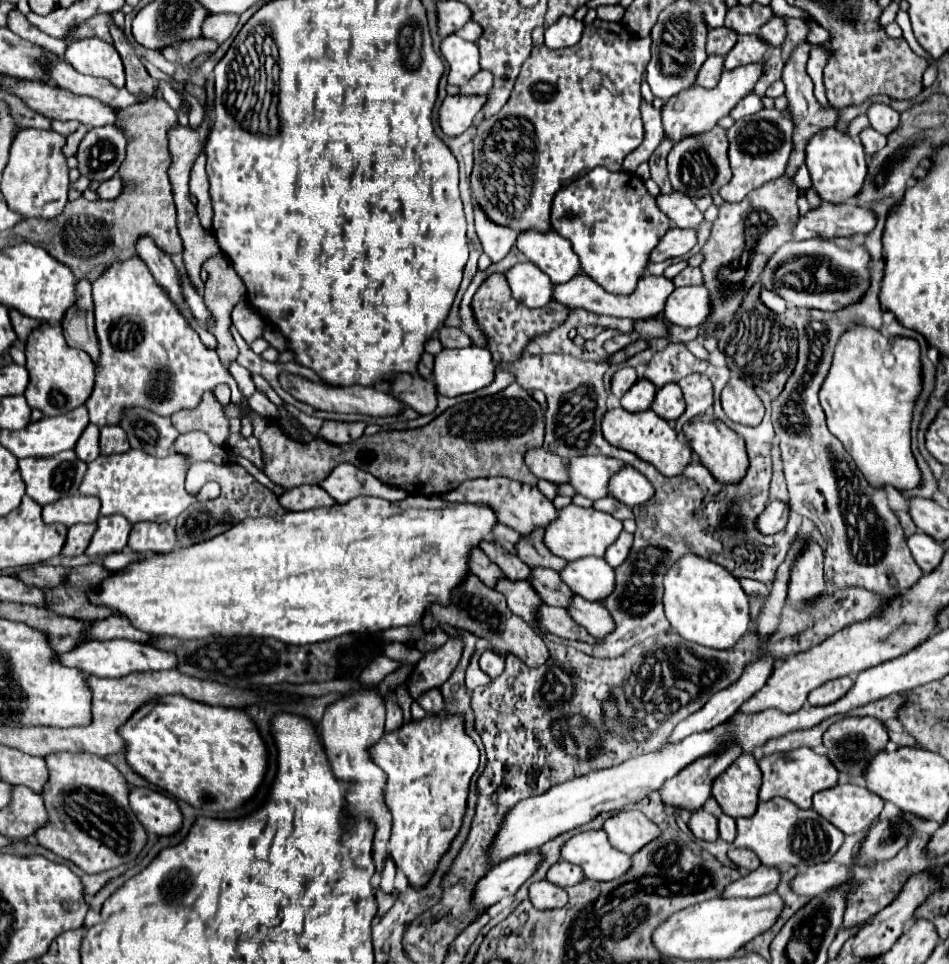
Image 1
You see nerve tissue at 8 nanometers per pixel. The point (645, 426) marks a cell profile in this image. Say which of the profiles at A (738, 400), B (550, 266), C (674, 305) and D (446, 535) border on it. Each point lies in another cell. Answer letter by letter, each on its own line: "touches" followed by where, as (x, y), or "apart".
A: apart
B: apart
C: apart
D: apart

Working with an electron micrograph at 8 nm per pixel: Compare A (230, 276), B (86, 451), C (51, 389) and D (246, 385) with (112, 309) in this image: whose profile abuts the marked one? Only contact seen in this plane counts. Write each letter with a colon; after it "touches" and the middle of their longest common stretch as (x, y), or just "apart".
A: touches (219, 359)
B: touches (95, 424)
C: touches (93, 387)
D: touches (236, 384)

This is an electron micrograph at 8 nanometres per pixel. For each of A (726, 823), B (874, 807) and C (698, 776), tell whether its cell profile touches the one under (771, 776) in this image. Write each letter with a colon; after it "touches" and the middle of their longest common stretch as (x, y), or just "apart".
A: apart
B: touches (819, 791)
C: apart

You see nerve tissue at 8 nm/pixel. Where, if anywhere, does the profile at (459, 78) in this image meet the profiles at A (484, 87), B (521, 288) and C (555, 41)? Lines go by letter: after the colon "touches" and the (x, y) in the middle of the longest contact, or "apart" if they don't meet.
A: touches (470, 79)
B: apart
C: apart

